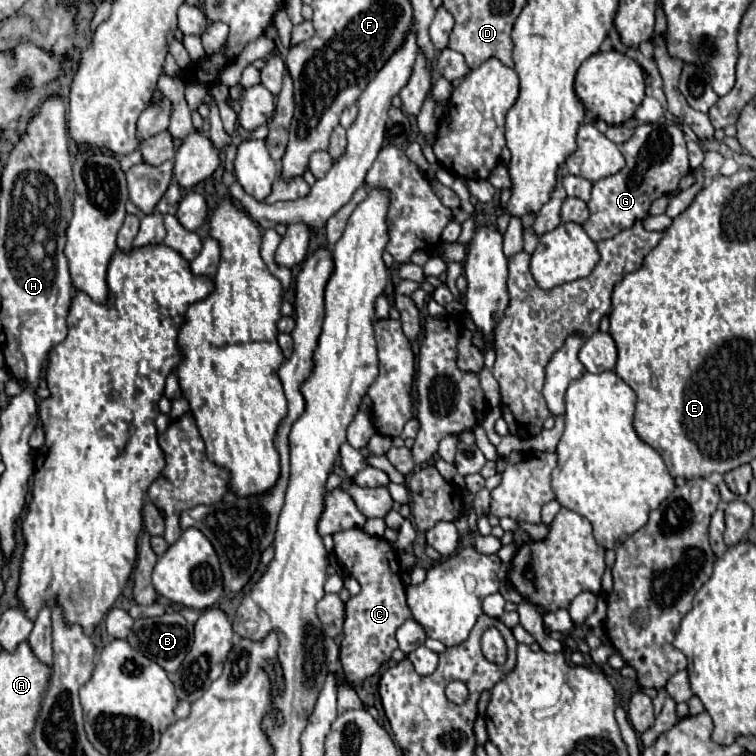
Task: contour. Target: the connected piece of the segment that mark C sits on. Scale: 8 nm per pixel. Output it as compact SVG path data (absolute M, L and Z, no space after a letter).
M362 528L336 532L334 534L334 556L336 556L338 564L342 566L342 570L348 576L354 576L362 586L362 592L358 596L352 596L346 602L344 638L340 642L340 664L342 664L344 678L340 678L340 682L362 684L368 676L376 674L384 662L390 660L392 652L398 648L398 642L396 642L394 634L410 618L410 610L406 606L404 584L400 580L400 562L398 562L398 554L396 554L394 546L390 546L390 542L386 542L384 538L374 538L374 536L366 534Z

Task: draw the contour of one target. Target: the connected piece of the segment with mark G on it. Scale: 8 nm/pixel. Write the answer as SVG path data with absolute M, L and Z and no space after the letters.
M672 122L638 126L634 136L620 144L620 152L626 158L626 166L618 174L598 180L592 186L592 198L588 200L590 218L582 224L582 228L594 242L612 238L618 232L634 226L634 222L644 220L650 204L658 198L656 190L668 190L670 194L678 188L678 182L690 174L684 134Z

